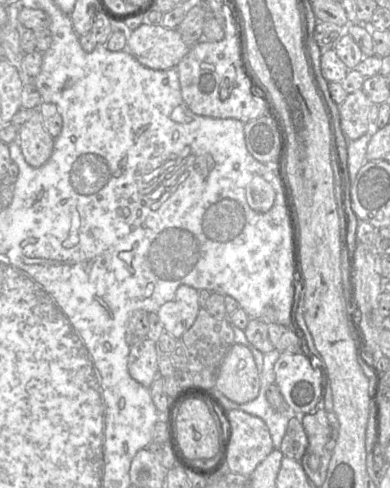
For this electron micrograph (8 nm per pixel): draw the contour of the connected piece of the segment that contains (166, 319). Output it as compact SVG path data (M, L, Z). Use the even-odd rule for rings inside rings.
M181 285L177 288L173 299L163 304L157 313L164 331L175 339L181 339L194 324L199 310L198 290Z

